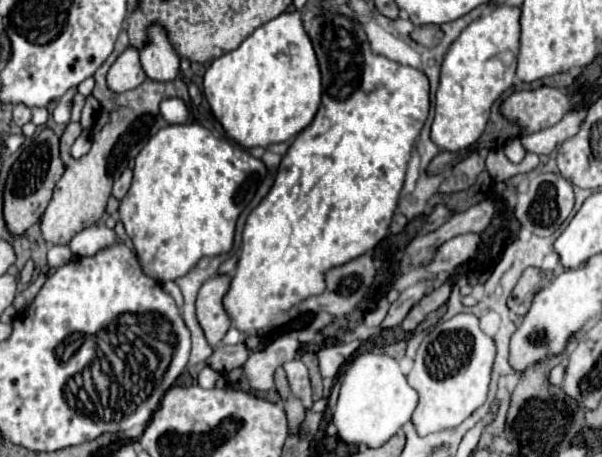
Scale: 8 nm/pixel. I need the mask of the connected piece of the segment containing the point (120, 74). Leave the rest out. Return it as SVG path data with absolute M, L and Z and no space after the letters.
M128 47L108 71L108 87L116 93L130 91L138 87L144 79L146 79L146 73L140 65L136 47Z

